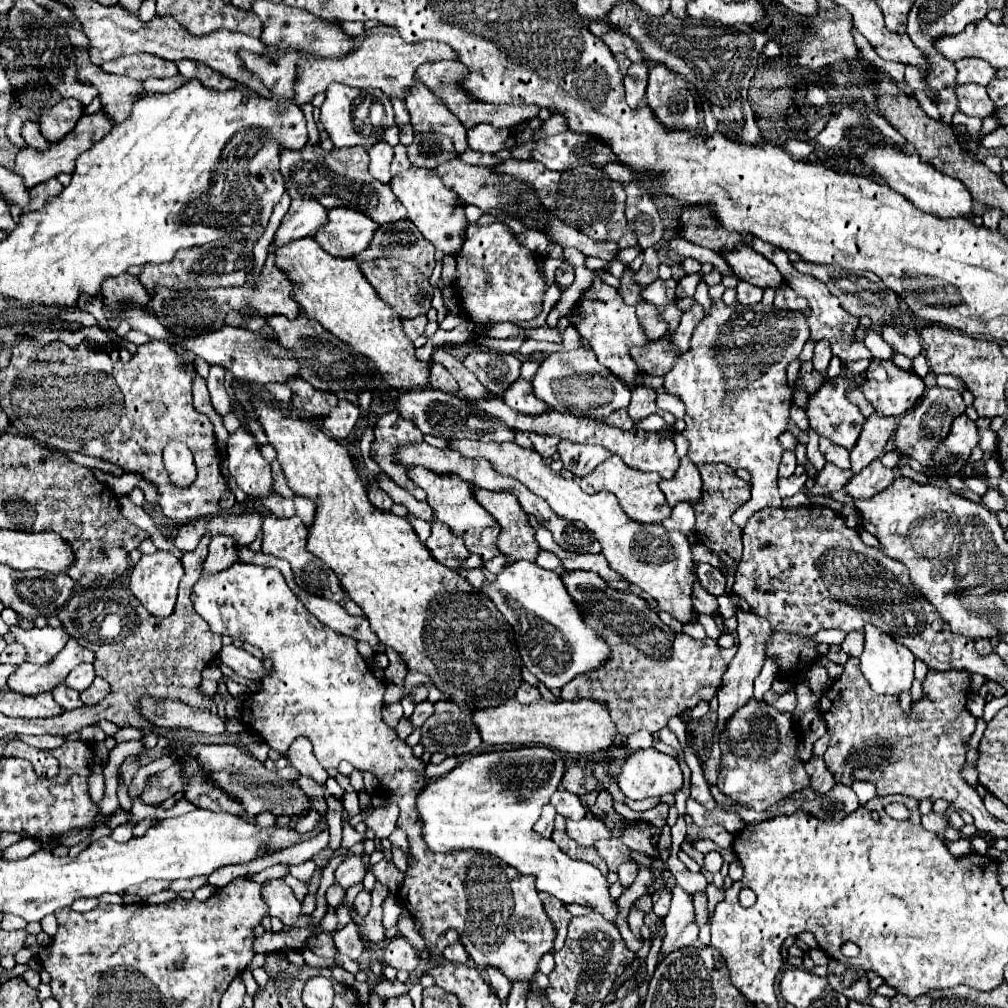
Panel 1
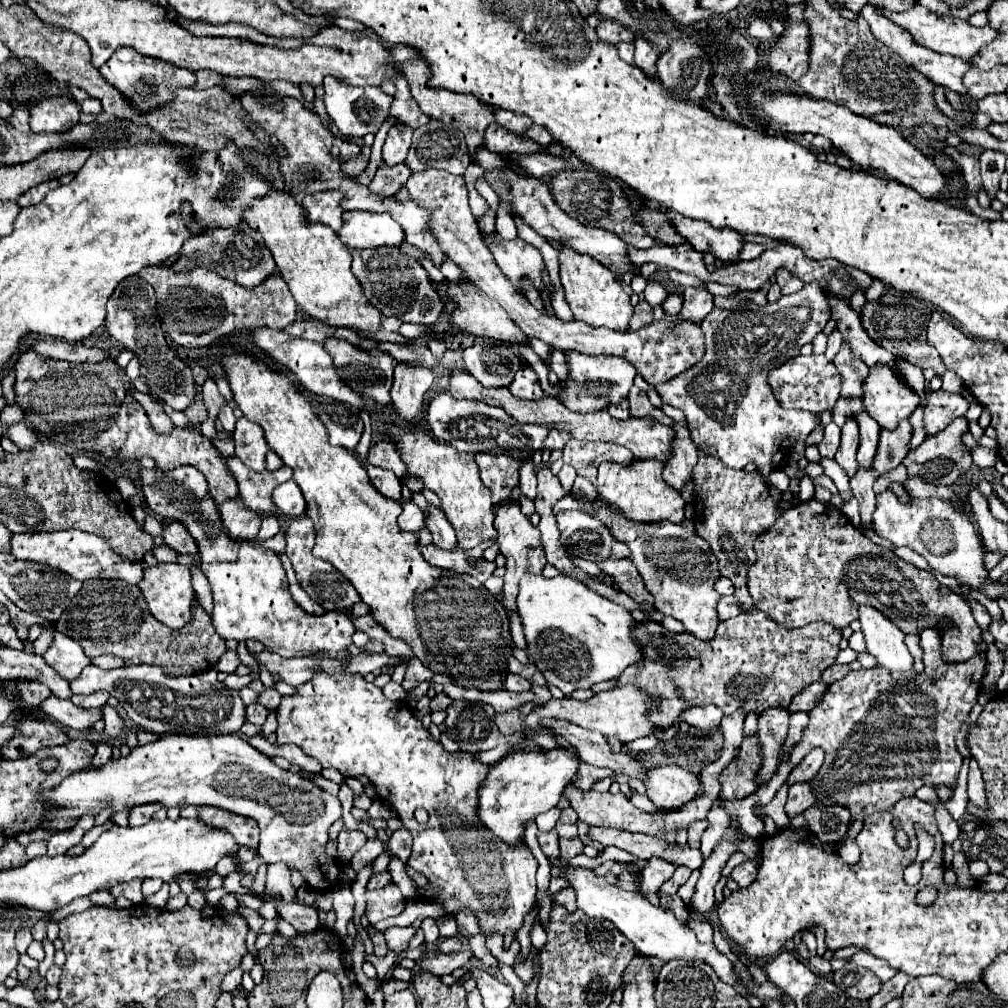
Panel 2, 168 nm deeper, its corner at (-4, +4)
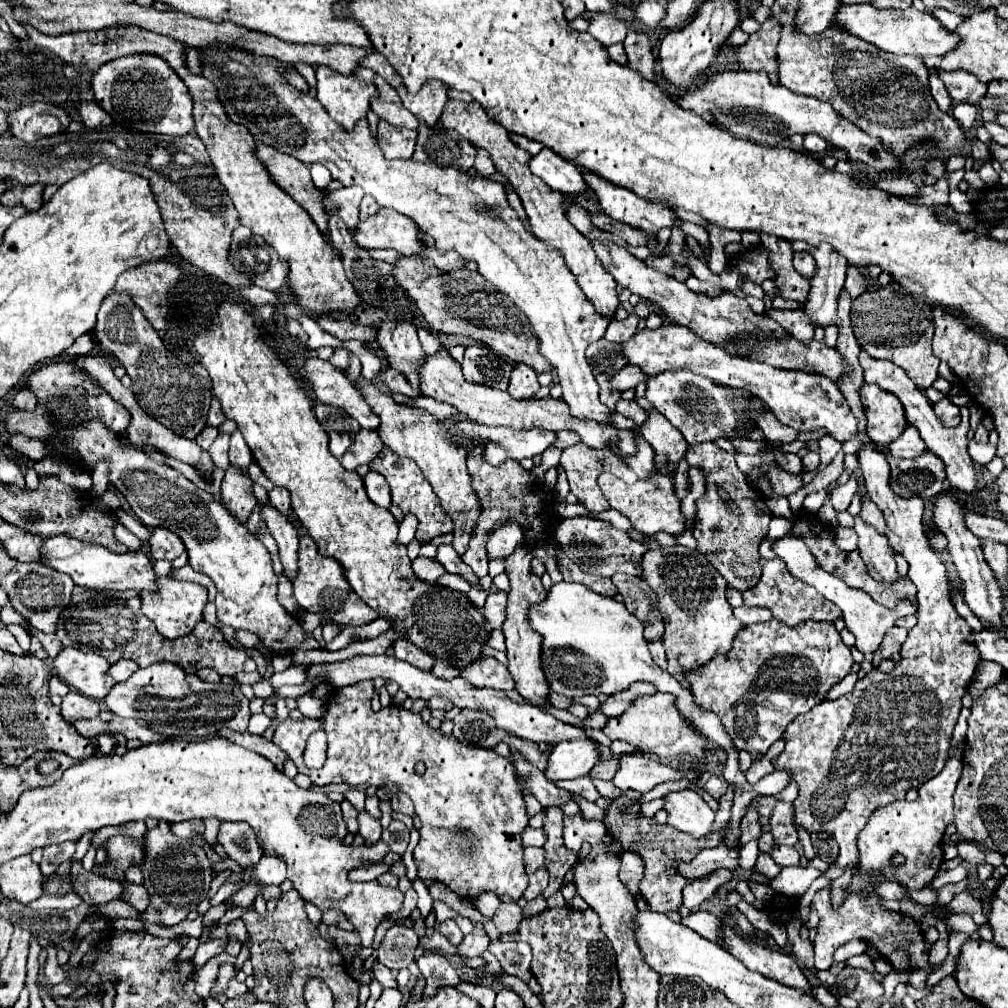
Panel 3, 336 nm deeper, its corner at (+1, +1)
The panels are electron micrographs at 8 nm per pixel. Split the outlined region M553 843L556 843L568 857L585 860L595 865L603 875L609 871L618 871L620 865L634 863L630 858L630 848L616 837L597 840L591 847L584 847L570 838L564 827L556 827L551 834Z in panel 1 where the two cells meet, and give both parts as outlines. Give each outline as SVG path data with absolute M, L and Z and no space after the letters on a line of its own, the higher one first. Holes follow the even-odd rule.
M556 827L551 834L553 843L556 843L560 850L562 850L568 857L585 860L592 865L595 865L603 875L607 875L609 869L607 869L607 864L604 859L597 855L597 851L593 846L584 847L583 845L578 845L575 843L574 839L570 838L564 827Z
M616 837L597 840L597 842L593 844L593 848L597 851L597 855L604 859L609 871L616 872L620 865L634 863L630 858L630 848Z

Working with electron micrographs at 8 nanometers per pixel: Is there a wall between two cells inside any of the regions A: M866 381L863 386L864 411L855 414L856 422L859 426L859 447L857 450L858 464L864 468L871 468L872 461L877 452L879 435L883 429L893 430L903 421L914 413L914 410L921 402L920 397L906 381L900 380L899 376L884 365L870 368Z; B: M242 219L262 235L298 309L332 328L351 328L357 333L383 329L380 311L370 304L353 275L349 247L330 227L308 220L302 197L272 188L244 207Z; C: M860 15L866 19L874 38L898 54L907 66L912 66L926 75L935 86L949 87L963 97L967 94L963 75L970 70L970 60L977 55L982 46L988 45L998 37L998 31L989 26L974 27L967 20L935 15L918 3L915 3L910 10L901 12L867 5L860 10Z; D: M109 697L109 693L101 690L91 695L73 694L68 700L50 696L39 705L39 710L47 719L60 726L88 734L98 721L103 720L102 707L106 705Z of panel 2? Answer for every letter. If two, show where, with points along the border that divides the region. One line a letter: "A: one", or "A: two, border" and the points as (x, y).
A: two, border (863, 411), (873, 418), (883, 427)
B: one
C: two, border (882, 9), (881, 12), (901, 26), (917, 44), (969, 61)
D: two, border (69, 700), (83, 708), (101, 708)

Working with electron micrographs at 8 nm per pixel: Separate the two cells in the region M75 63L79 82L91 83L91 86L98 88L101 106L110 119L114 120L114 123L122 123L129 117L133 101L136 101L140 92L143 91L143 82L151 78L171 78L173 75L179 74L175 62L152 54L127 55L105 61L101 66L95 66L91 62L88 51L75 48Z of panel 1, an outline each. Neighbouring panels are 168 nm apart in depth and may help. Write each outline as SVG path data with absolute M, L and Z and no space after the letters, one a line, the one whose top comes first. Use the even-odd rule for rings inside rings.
M75 48L75 63L79 82L91 83L91 86L97 87L103 110L114 123L124 122L130 115L133 101L143 91L143 82L103 71L101 66L91 62L88 51L79 48Z
M142 53L105 61L101 64L101 68L107 73L128 76L141 82L151 78L171 78L179 74L175 62Z

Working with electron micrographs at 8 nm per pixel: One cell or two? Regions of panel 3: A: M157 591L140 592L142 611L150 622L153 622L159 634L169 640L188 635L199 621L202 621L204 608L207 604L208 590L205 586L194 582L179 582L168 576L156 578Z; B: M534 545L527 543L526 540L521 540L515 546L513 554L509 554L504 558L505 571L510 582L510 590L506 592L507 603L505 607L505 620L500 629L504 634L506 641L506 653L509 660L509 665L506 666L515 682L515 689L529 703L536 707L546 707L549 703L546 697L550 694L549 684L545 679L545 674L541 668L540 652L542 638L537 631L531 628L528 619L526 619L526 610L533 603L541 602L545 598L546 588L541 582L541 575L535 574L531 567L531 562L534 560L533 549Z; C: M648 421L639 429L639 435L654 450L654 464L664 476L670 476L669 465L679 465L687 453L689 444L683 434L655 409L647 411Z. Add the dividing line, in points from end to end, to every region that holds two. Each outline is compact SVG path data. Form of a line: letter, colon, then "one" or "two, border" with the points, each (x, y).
A: one
B: one
C: one

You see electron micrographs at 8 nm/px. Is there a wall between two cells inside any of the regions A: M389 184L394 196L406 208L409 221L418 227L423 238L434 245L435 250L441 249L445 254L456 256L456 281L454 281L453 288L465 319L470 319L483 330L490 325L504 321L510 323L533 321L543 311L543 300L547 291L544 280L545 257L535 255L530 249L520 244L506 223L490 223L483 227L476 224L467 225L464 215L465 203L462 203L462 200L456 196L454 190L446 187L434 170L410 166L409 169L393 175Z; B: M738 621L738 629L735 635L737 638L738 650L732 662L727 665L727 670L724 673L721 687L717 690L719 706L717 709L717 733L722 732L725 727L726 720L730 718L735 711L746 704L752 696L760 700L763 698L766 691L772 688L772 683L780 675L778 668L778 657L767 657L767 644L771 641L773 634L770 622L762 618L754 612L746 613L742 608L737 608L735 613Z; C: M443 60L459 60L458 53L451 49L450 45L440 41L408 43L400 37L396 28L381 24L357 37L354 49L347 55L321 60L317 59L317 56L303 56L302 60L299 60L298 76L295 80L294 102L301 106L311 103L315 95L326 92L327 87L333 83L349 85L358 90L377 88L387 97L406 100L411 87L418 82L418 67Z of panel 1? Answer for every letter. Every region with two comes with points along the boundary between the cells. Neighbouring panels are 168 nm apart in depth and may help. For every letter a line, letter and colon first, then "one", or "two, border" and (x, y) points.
A: two, border (467, 225), (463, 232), (460, 253), (456, 257)
B: two, border (767, 657), (752, 683), (753, 695)
C: one

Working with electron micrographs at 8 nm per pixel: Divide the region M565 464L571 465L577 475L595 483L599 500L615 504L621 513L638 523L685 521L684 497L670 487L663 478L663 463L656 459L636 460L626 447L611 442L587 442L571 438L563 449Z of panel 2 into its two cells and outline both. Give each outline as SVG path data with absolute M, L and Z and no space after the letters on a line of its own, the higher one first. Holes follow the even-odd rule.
M571 438L563 449L565 464L571 465L577 475L596 483L601 463L619 463L631 466L636 457L626 447L611 442L587 442Z
M656 459L636 460L631 466L603 462L599 466L595 486L599 500L615 504L630 521L656 524L678 524L685 521L687 502L678 490L666 483L663 478L663 463Z

